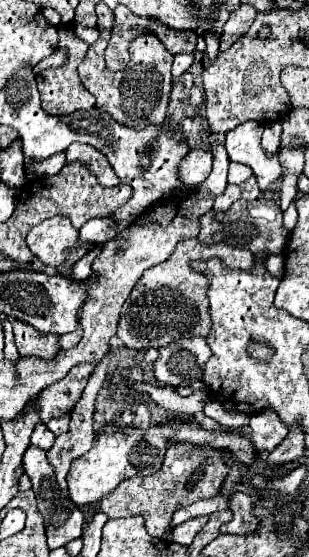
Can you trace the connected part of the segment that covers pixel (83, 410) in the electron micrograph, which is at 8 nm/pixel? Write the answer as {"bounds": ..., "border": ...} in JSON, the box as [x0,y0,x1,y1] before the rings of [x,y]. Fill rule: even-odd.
{"bounds":[48,356,110,494],"border":[[[106,356],[98,366],[94,369],[94,372],[90,376],[86,385],[86,390],[82,392],[82,398],[78,400],[78,404],[74,406],[72,410],[72,418],[70,418],[70,426],[68,426],[68,432],[64,436],[58,436],[52,444],[52,448],[48,450],[48,462],[54,466],[56,470],[56,480],[60,484],[60,490],[62,494],[68,494],[68,486],[66,486],[66,474],[68,474],[68,468],[70,468],[70,462],[80,458],[82,454],[86,454],[92,444],[94,444],[94,430],[92,430],[92,414],[94,414],[94,400],[96,400],[96,394],[98,390],[102,388],[106,379],[106,372],[108,371],[108,362],[110,362],[110,356]]]}

